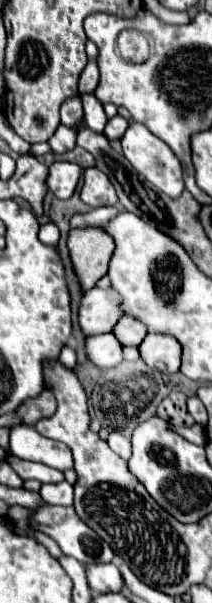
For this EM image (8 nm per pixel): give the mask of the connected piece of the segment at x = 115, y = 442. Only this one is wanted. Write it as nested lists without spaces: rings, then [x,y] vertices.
[[[111,433],[109,439],[107,439],[107,443],[109,443],[109,447],[111,447],[119,457],[123,457],[125,461],[129,461],[129,457],[131,457],[131,441],[129,441],[127,437],[123,437],[121,433]]]

